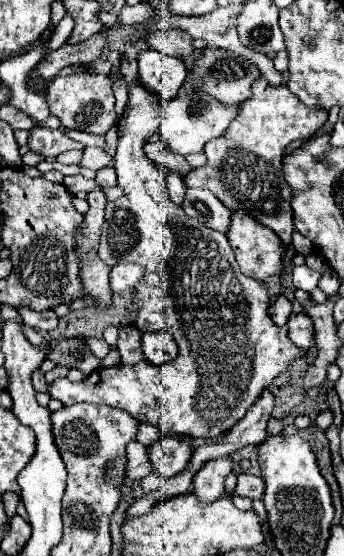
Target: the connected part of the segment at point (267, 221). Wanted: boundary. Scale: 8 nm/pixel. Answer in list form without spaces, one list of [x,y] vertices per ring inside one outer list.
[[[257,78],[251,86],[251,92],[253,92],[253,96],[249,100],[245,100],[245,104],[241,106],[241,112],[233,120],[231,128],[227,128],[221,138],[211,140],[205,146],[205,154],[207,154],[209,162],[203,168],[195,168],[189,176],[185,176],[185,184],[187,184],[187,188],[205,188],[205,190],[213,192],[229,210],[247,212],[253,220],[271,228],[285,244],[291,244],[291,234],[295,230],[293,228],[293,208],[291,208],[293,190],[283,180],[281,160],[283,160],[285,148],[291,142],[301,140],[301,138],[311,138],[325,126],[327,112],[305,108],[305,104],[301,104],[301,100],[297,100],[297,96],[293,92],[289,92],[289,88],[285,84],[275,88],[265,78]]]

